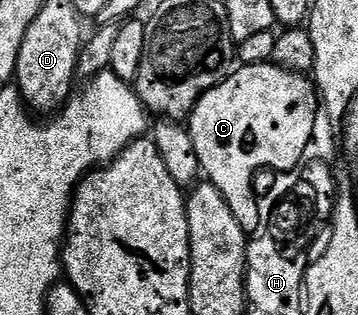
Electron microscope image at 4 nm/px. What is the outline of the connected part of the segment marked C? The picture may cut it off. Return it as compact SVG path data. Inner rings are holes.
M271 62L237 67L231 76L227 76L216 88L211 88L196 103L186 127L194 138L198 162L207 183L222 190L222 198L226 198L230 210L234 210L234 218L238 218L245 234L256 228L256 212L260 212L260 208L256 208L255 204L276 204L276 200L280 200L280 192L292 192L292 184L304 176L305 162L308 162L308 176L316 176L325 162L341 159L342 138L327 119L316 118L316 108L318 112L318 89L315 83L307 75L288 72L279 64ZM292 128L314 130L308 133L308 141L302 144L304 134L298 136L292 132Z

